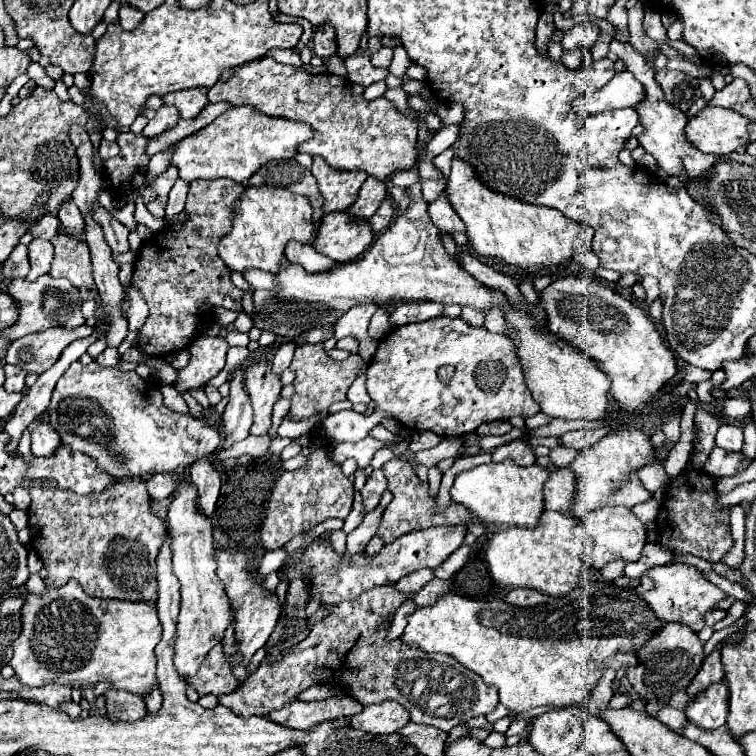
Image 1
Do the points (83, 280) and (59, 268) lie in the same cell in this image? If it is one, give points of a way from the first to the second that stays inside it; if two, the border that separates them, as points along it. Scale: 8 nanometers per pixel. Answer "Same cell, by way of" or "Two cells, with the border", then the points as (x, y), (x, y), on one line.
Same cell, by way of (74, 267)

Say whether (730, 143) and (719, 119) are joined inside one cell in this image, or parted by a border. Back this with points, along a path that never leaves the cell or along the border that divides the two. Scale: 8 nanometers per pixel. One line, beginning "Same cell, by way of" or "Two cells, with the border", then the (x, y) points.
Same cell, by way of (723, 138)

